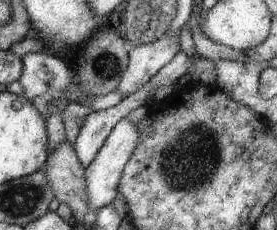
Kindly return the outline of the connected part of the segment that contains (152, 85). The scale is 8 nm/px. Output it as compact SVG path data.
M194 22L194 26L190 26L190 32L192 32L192 42L194 42L194 56L192 56L192 60L180 50L180 52L174 54L174 58L172 58L168 64L164 64L144 86L140 86L136 92L128 94L120 104L116 104L114 108L102 110L102 112L92 112L92 114L88 114L88 116L84 118L84 124L82 124L82 128L78 130L78 136L76 136L76 140L74 140L74 152L76 152L78 160L82 162L82 166L88 166L88 164L98 156L98 150L102 148L102 144L106 142L108 134L112 132L114 124L118 124L118 120L126 118L126 116L128 116L130 112L134 112L136 108L148 104L148 100L152 100L160 88L164 88L164 86L176 88L178 78L182 78L182 76L186 74L186 68L188 68L196 58L210 58L214 64L220 62L220 60L228 60L228 62L250 62L250 58L248 58L246 52L234 50L234 48L228 48L228 46L222 46L222 44L214 44L208 36L204 36L204 32L200 30L200 26L198 26L196 22Z

